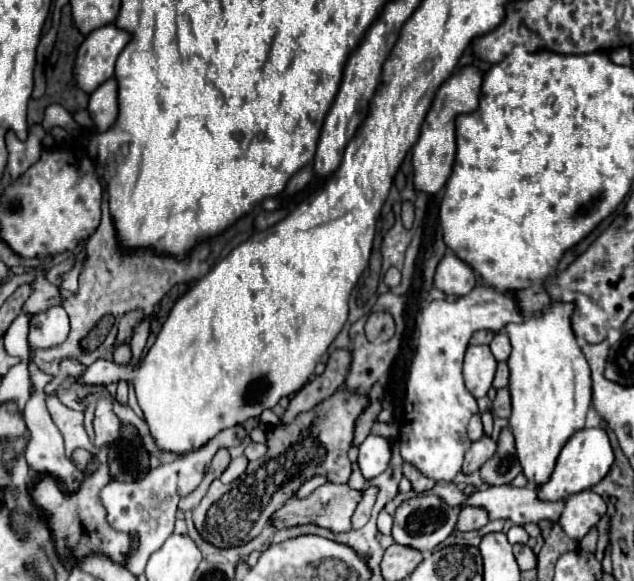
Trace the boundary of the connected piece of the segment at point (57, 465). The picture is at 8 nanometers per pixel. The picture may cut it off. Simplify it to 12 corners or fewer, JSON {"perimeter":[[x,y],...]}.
{"perimeter":[[33,362],[33,396],[25,406],[31,432],[25,460],[43,476],[79,490],[83,472],[65,456],[43,386],[51,380]]}

